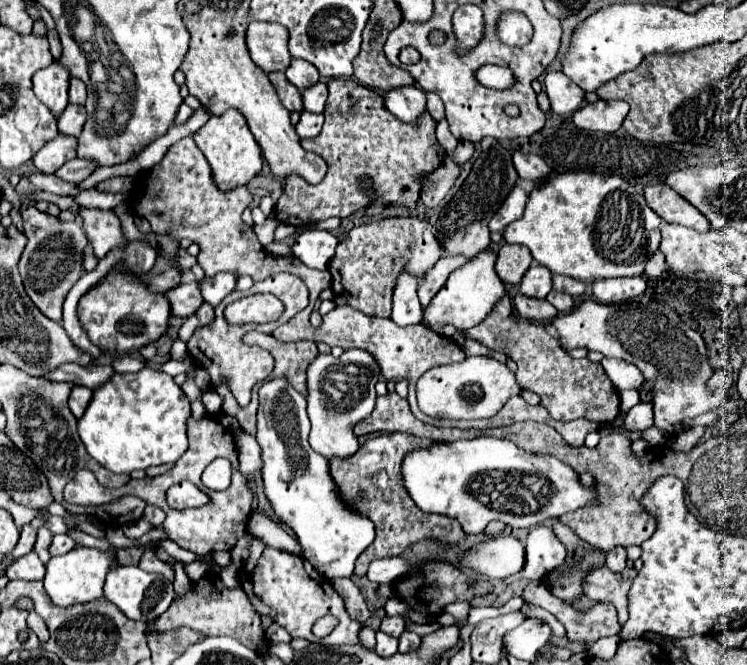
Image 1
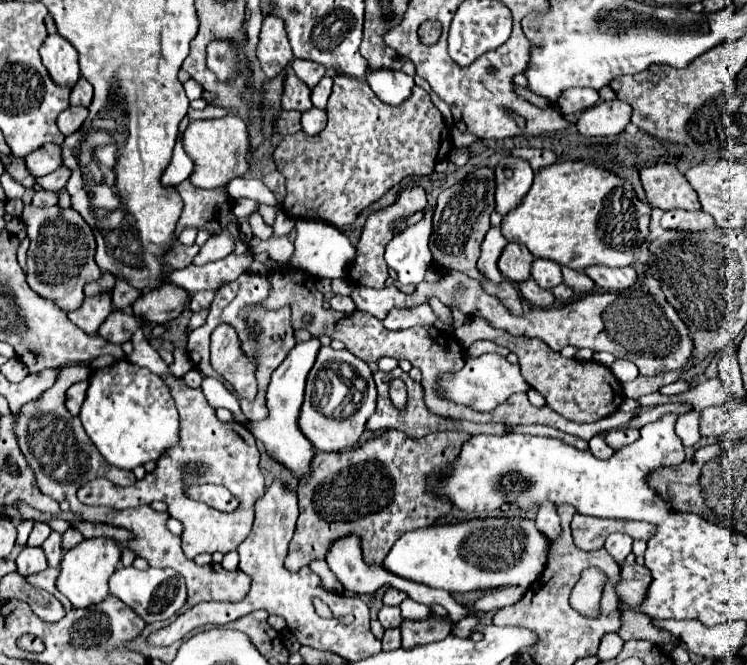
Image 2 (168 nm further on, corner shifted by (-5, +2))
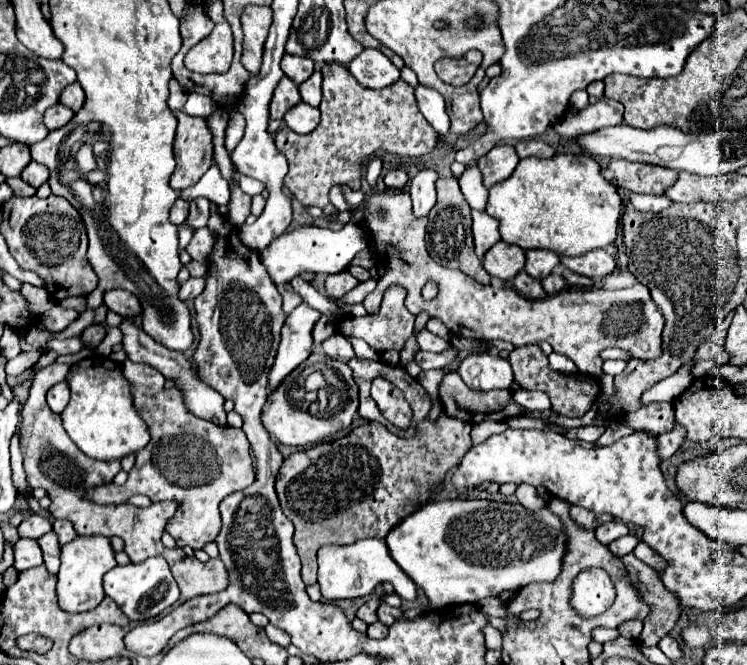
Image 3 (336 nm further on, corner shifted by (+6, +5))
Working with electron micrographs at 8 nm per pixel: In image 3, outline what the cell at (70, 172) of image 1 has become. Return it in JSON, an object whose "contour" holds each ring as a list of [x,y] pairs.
{"contour":[[[32,160],[32,162],[20,172],[20,178],[22,178],[24,182],[28,182],[30,186],[38,188],[38,186],[42,186],[42,184],[48,180],[48,168],[44,168],[42,164],[38,164],[38,162]]]}

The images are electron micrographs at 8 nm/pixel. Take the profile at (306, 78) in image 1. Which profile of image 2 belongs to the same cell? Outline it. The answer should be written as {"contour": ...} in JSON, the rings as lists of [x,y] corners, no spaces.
{"contour":[[[293,59],[291,69],[293,69],[293,73],[295,73],[307,87],[311,87],[311,89],[313,89],[313,87],[323,79],[323,75],[325,75],[325,67],[323,67],[323,65],[315,63],[315,61],[305,61],[305,59]]]}

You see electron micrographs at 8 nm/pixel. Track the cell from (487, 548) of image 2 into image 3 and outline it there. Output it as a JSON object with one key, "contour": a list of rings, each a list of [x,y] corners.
{"contour":[[[436,500],[436,502],[428,502],[424,508],[420,508],[418,512],[414,512],[412,516],[408,516],[406,520],[402,520],[388,536],[386,536],[386,544],[390,548],[392,558],[396,560],[396,564],[414,580],[414,584],[418,588],[422,588],[428,598],[428,610],[436,610],[436,608],[444,608],[450,604],[476,604],[478,600],[486,598],[486,596],[500,596],[506,590],[520,590],[532,582],[554,582],[560,572],[562,572],[562,564],[564,564],[564,556],[566,556],[566,532],[564,532],[564,524],[560,520],[560,516],[556,516],[554,512],[550,512],[548,504],[536,512],[526,510],[522,504],[518,502],[492,502],[492,500]]]}

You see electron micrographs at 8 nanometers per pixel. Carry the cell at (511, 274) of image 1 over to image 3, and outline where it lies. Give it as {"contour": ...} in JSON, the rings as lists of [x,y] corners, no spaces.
{"contour":[[[504,240],[496,242],[482,260],[484,270],[500,280],[512,280],[524,268],[524,250],[514,244],[506,244]]]}

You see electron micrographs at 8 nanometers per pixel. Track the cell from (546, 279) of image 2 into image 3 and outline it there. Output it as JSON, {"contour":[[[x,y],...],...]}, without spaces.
{"contour":[[[528,250],[526,252],[526,272],[532,278],[544,280],[548,274],[554,272],[554,268],[560,264],[560,258],[556,252],[550,250]]]}

